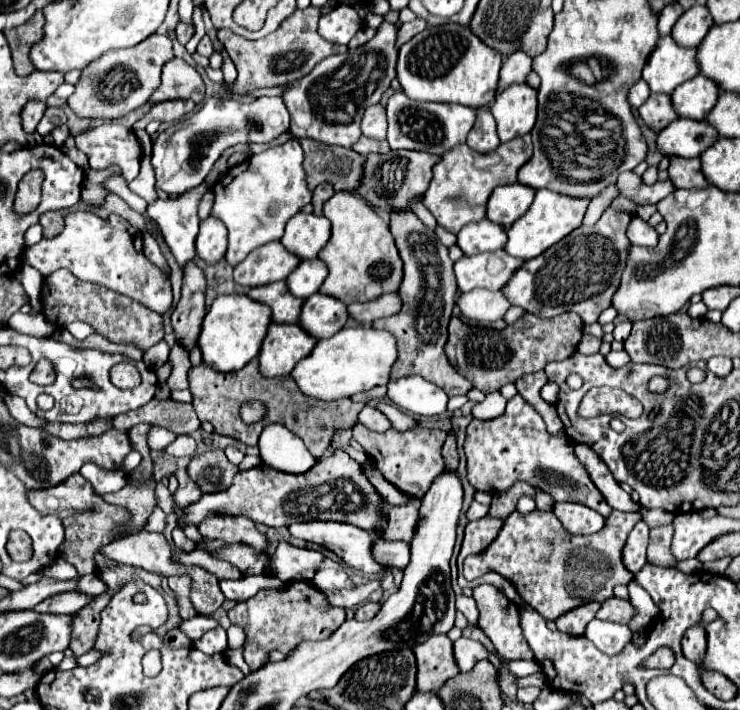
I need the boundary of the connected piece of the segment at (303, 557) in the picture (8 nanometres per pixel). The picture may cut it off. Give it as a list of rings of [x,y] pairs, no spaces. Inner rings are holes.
[[[281,540],[273,554],[273,564],[271,564],[271,570],[267,572],[267,576],[273,576],[273,578],[279,578],[281,582],[285,582],[301,570],[317,570],[317,566],[323,560],[325,560],[325,556],[321,552],[297,548],[297,546],[291,546],[289,542]]]

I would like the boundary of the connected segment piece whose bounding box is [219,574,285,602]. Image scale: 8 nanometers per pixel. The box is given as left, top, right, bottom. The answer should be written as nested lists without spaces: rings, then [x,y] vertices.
[[[263,574],[261,576],[245,576],[241,580],[222,580],[219,582],[225,598],[235,600],[235,602],[241,602],[241,600],[247,600],[247,598],[255,596],[261,588],[267,588],[267,584],[271,584],[273,590],[285,588],[285,584],[281,584],[279,580],[265,578]]]

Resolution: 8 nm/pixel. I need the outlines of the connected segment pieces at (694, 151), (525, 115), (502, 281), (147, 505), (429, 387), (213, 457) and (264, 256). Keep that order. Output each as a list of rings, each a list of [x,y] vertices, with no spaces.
[[[677,118],[663,132],[659,132],[657,146],[665,156],[695,158],[717,138],[717,130],[707,120]]]
[[[513,84],[497,94],[491,104],[491,114],[497,122],[501,142],[513,140],[531,132],[537,118],[537,90],[529,84]]]
[[[505,250],[463,256],[455,262],[457,286],[461,288],[461,292],[471,292],[475,288],[501,290],[511,280],[513,272],[521,268],[521,264],[525,262],[509,256]]]
[[[153,476],[145,484],[133,480],[123,490],[103,496],[105,502],[115,506],[121,506],[121,508],[129,510],[129,514],[131,514],[129,525],[126,530],[123,530],[119,538],[142,531],[149,514],[155,508],[155,484],[157,482],[155,482]]]
[[[409,376],[389,382],[387,398],[401,410],[423,416],[437,416],[447,410],[449,396],[421,376]]]
[[[217,448],[217,450],[207,450],[201,456],[195,456],[189,462],[187,472],[201,486],[203,492],[221,492],[229,488],[239,468],[227,460],[223,450]]]
[[[269,242],[249,252],[249,256],[235,266],[235,282],[253,288],[285,280],[299,262],[301,258],[287,252],[281,242]]]

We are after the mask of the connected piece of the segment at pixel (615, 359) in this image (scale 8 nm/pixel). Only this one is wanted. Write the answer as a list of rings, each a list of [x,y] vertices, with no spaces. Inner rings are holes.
[[[611,350],[611,352],[605,356],[605,360],[607,360],[613,368],[619,368],[619,366],[625,366],[625,364],[629,362],[629,354],[627,354],[625,350],[621,350],[621,352]]]

